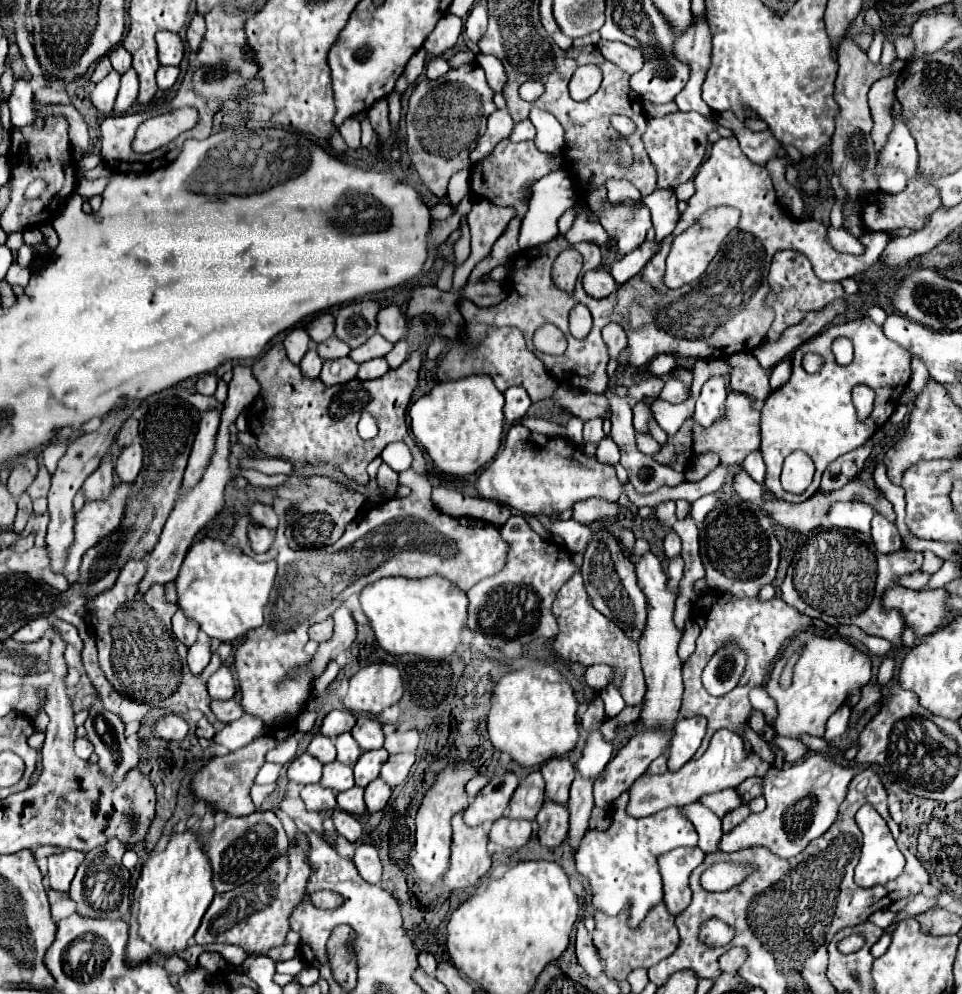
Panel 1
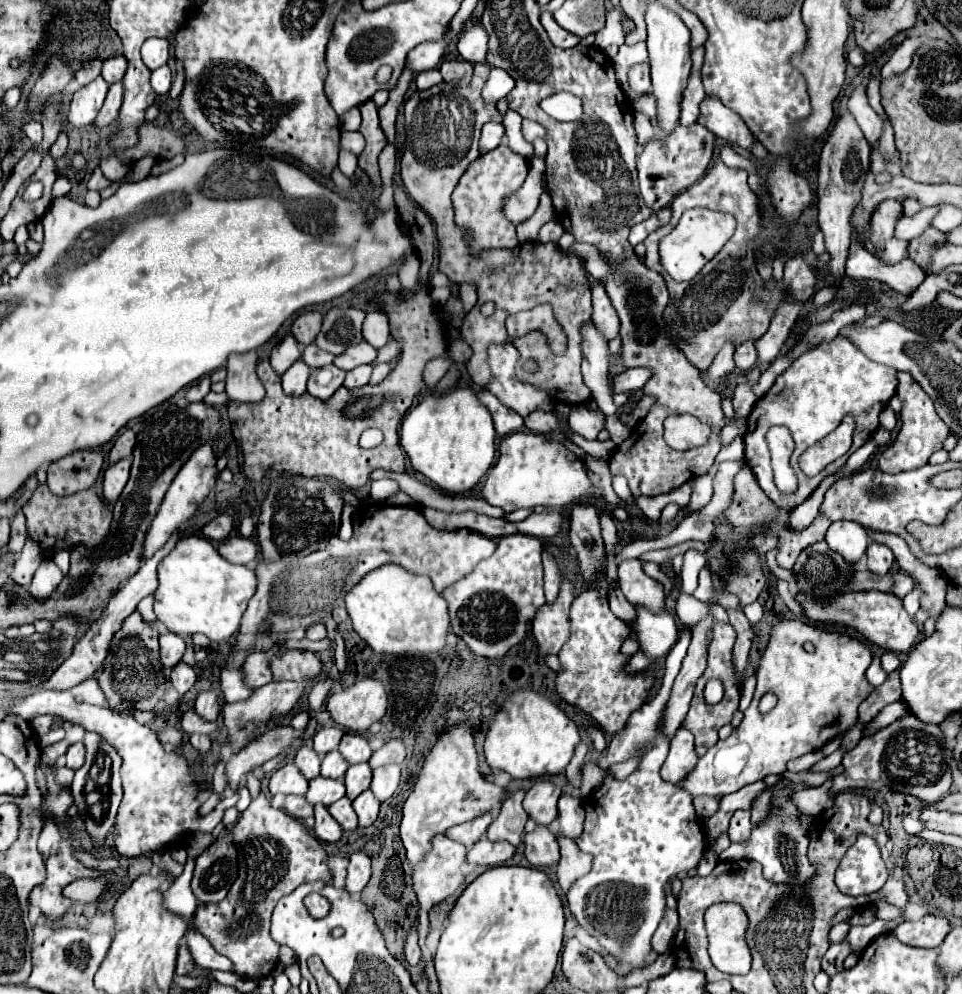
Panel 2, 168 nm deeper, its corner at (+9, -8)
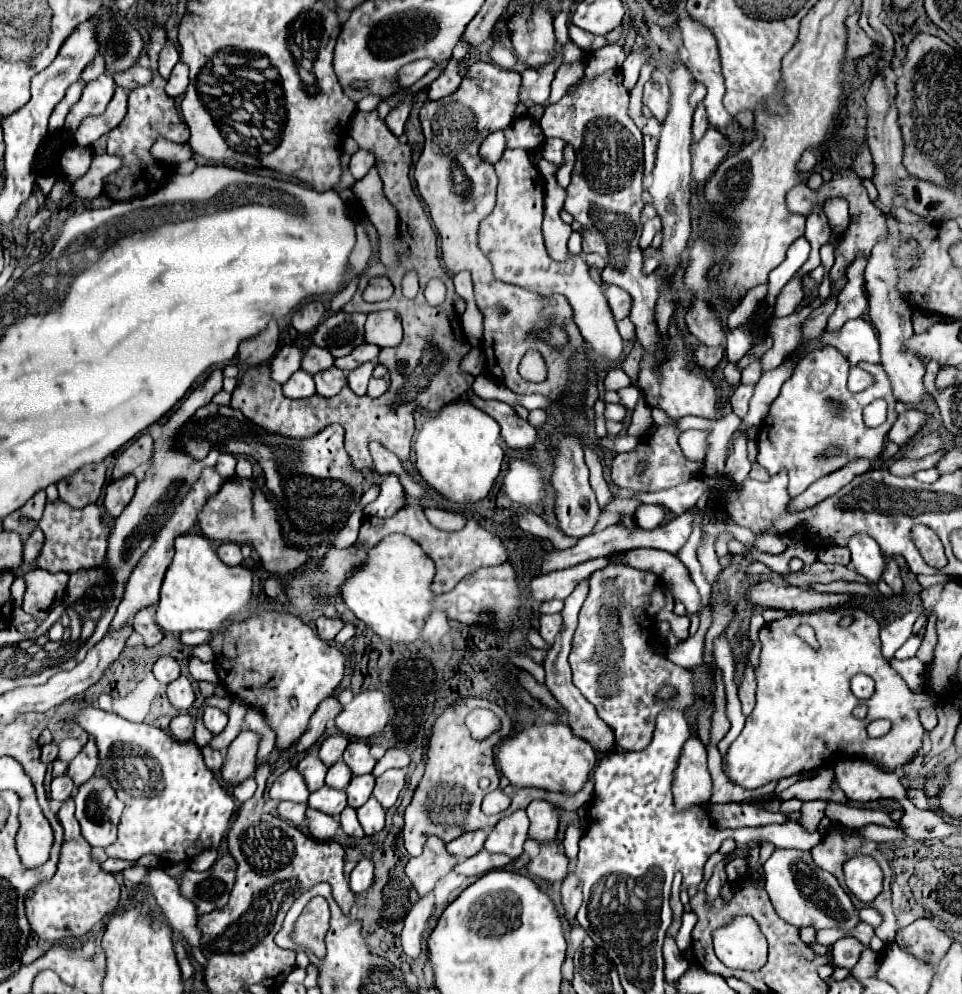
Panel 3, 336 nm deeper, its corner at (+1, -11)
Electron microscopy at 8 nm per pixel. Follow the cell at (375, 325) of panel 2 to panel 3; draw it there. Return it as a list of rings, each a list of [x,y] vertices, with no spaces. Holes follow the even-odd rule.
[[[385,310],[385,312],[371,312],[367,316],[365,324],[365,340],[385,348],[385,346],[397,346],[403,338],[401,330],[401,320],[395,312]]]

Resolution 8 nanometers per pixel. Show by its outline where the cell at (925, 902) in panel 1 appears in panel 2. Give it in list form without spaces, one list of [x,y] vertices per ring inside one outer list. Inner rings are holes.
[[[873,921],[867,927],[851,927],[847,933],[847,941],[851,945],[851,949],[855,949],[855,953],[861,953],[875,937],[879,937],[883,933],[885,921]]]

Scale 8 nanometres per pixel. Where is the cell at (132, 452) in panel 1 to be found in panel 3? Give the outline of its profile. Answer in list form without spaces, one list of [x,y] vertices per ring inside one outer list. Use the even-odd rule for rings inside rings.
[[[127,474],[107,486],[105,508],[113,518],[117,518],[125,510],[125,506],[131,502],[131,498],[135,494],[135,486],[137,486],[137,480],[133,474]]]

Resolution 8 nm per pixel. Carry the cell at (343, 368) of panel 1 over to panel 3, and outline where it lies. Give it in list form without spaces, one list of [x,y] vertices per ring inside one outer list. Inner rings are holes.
[[[331,366],[329,370],[323,370],[315,374],[315,384],[317,384],[317,394],[323,398],[331,398],[341,392],[341,388],[347,384],[347,372]]]

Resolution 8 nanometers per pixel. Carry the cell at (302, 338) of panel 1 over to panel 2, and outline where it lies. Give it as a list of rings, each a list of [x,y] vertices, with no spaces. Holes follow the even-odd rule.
[[[287,335],[279,345],[273,347],[271,351],[271,367],[275,369],[275,373],[285,373],[297,359],[301,357],[301,347],[295,341],[293,335]]]

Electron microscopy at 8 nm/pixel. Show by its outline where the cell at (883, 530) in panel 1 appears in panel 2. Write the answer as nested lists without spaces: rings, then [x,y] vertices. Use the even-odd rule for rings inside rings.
[[[871,543],[867,549],[867,567],[875,575],[887,575],[889,569],[893,567],[893,553],[887,545],[881,543]]]

